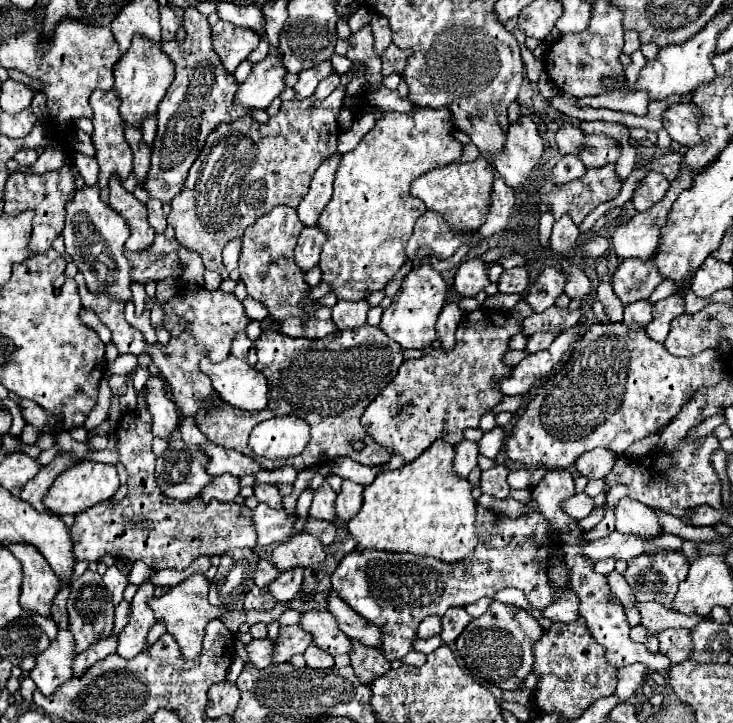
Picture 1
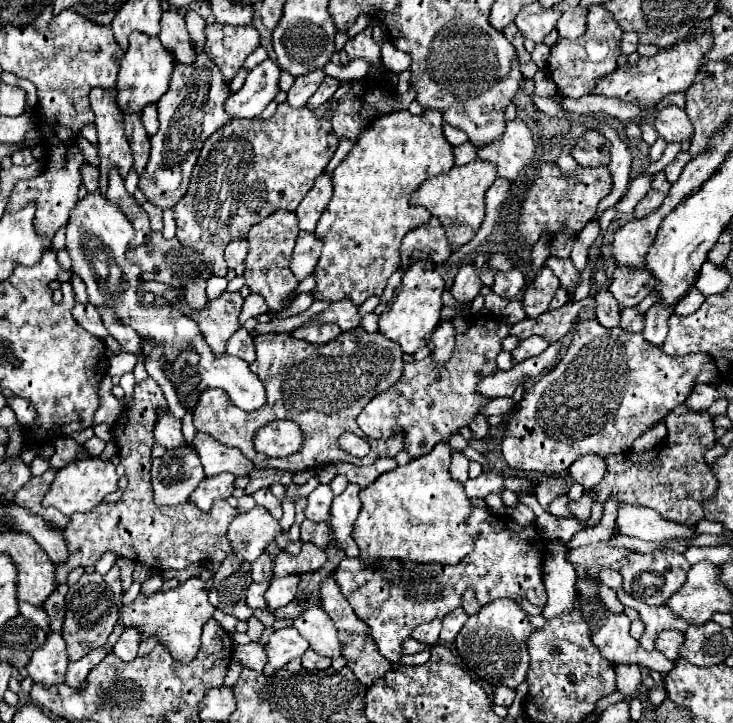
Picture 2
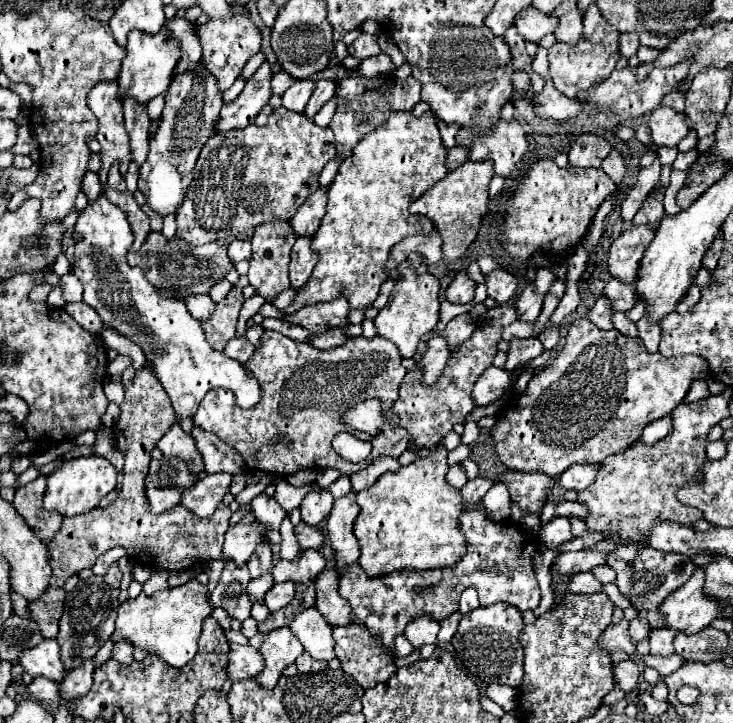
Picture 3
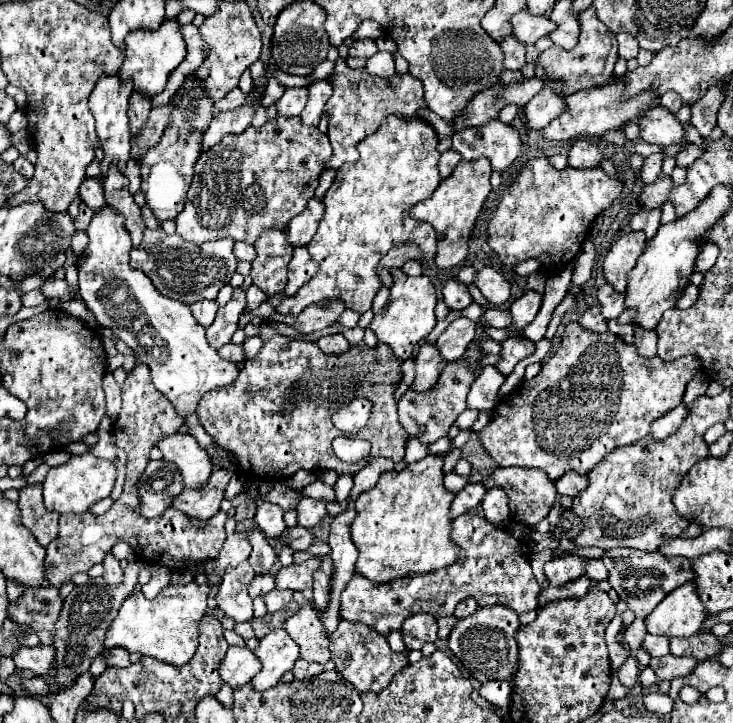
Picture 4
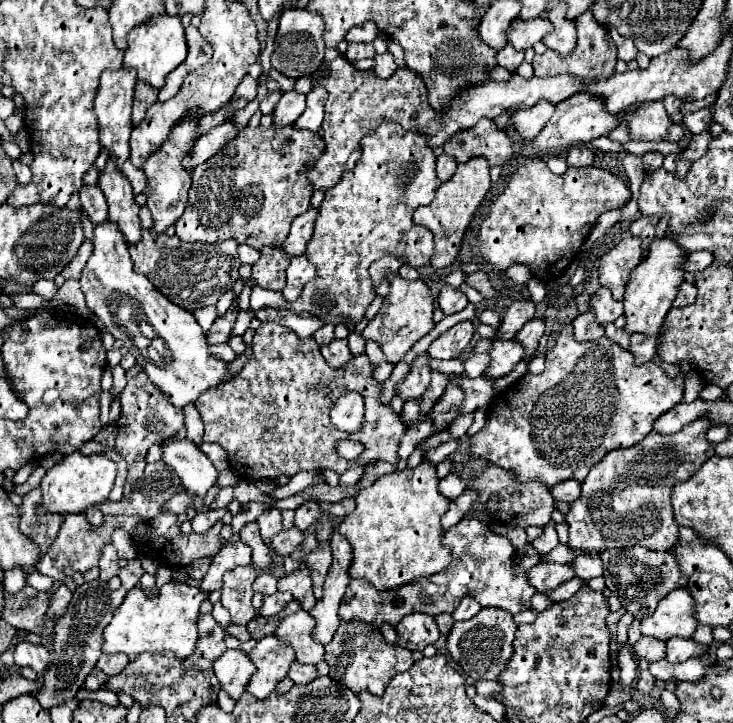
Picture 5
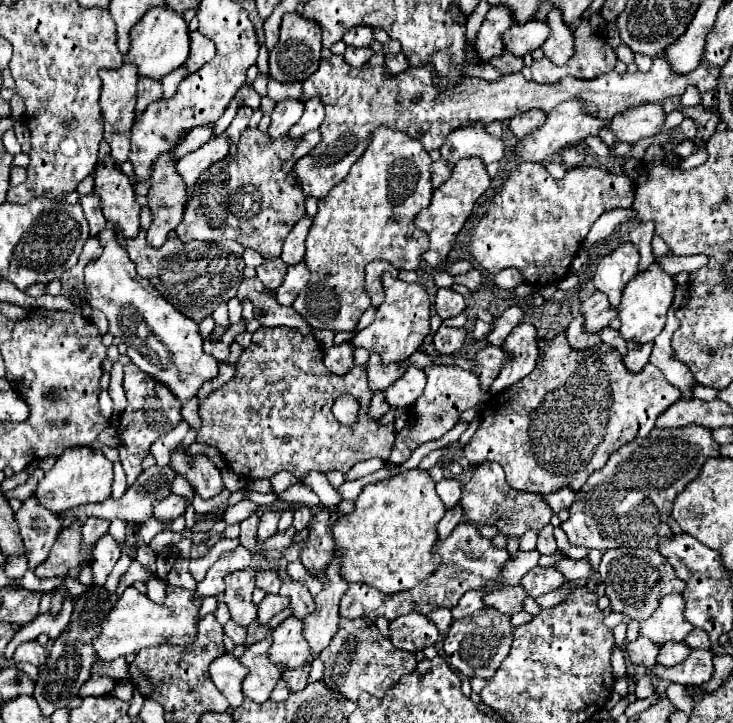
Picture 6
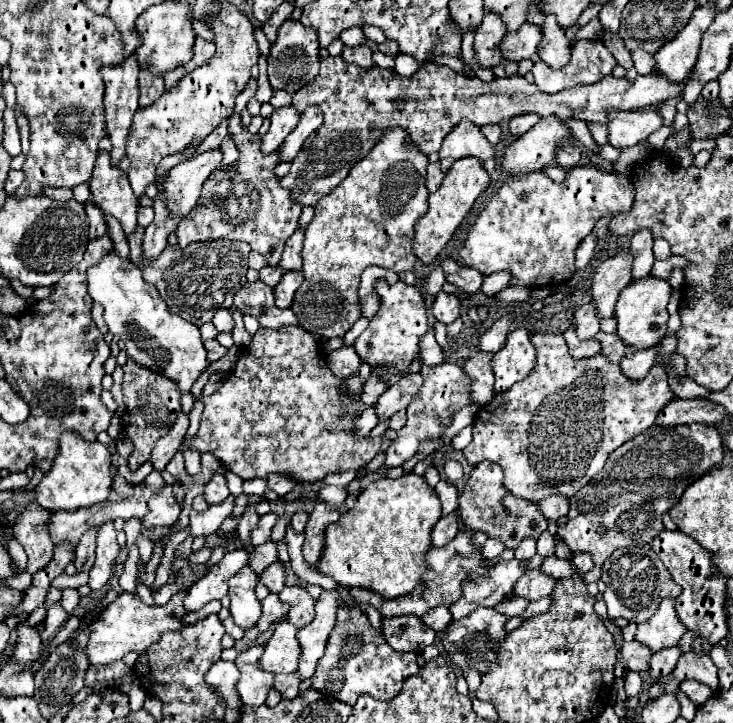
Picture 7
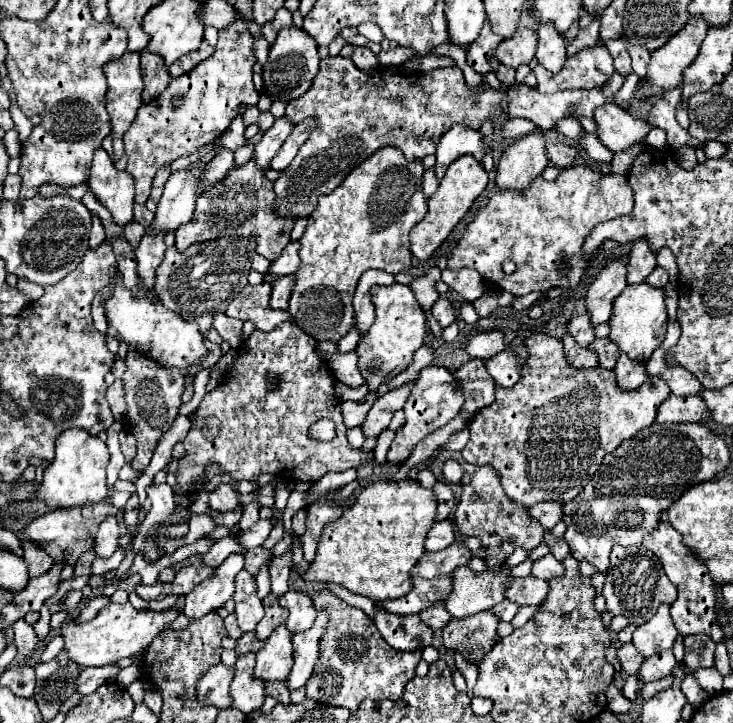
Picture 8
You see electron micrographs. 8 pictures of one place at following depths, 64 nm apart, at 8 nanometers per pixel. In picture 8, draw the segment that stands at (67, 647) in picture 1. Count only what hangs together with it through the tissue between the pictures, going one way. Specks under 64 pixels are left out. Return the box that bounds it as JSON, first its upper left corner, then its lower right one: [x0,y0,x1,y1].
[12,620,38,656]

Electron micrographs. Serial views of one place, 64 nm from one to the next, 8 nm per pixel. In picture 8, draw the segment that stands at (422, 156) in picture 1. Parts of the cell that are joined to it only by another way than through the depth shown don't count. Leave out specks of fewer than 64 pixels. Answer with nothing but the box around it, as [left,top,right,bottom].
[288,148,428,342]

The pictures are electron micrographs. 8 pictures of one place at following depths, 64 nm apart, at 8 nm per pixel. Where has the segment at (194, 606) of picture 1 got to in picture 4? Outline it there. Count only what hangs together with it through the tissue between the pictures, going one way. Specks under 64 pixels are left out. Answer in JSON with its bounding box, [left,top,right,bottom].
[104,582,210,666]

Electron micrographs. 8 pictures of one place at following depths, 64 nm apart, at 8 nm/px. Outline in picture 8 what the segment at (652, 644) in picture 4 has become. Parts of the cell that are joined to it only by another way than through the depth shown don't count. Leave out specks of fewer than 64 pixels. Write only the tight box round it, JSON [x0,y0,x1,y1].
[618,642,644,674]

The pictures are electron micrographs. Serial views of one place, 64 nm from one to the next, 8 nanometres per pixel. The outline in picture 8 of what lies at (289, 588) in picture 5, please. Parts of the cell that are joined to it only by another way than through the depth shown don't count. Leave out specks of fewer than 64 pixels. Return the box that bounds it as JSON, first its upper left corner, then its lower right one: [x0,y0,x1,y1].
[280,590,316,634]

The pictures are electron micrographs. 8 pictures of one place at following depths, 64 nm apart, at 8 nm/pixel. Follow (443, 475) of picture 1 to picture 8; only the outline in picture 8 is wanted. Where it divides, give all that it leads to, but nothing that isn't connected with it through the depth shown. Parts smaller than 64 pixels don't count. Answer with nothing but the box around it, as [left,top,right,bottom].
[304,480,436,602]

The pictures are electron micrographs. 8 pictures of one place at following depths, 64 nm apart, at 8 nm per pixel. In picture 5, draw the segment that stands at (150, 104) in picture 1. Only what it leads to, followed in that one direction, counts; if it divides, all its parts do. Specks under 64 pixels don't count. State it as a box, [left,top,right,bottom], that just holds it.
[124,14,188,88]

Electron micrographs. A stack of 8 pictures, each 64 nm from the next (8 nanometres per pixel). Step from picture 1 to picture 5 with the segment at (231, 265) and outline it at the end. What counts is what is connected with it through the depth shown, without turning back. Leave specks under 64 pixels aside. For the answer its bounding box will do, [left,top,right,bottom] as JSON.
[238,244,260,266]

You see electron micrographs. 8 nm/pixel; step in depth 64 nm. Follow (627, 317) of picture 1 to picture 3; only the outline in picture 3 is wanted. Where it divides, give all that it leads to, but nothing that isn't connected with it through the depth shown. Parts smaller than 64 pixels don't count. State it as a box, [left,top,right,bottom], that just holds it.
[612,312,636,338]

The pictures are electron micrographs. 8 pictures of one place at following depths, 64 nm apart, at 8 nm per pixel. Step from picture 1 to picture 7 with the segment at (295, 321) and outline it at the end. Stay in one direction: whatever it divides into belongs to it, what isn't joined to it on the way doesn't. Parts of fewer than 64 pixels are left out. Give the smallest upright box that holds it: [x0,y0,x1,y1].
[260,266,360,378]

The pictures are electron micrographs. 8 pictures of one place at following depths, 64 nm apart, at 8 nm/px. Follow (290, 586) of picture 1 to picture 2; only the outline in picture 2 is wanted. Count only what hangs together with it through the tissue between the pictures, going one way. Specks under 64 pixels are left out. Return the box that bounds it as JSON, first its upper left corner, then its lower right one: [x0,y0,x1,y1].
[266,576,300,612]

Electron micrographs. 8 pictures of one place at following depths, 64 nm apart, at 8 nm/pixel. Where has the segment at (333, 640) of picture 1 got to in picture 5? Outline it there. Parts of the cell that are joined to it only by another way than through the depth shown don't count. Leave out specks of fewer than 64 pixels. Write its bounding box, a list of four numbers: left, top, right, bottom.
[276,612,324,664]

